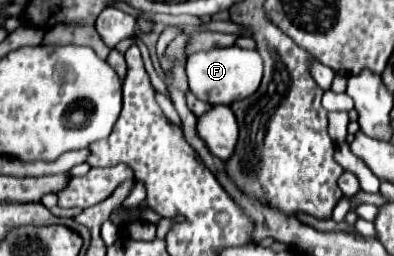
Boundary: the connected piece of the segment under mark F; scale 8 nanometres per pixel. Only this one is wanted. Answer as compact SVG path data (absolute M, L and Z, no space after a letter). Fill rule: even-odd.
M236 45L216 47L216 49L192 53L186 63L186 73L188 73L190 91L200 101L206 101L210 105L230 105L238 99L250 97L258 89L264 73L264 63L258 51L242 49Z

